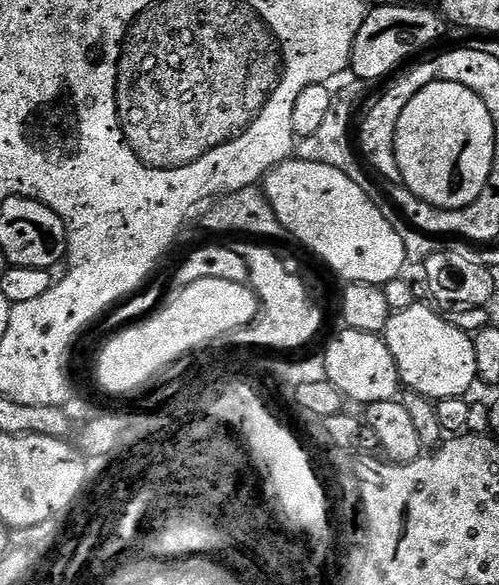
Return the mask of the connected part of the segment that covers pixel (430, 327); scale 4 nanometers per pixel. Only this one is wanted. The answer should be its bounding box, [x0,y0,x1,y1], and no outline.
[385,303,479,401]

